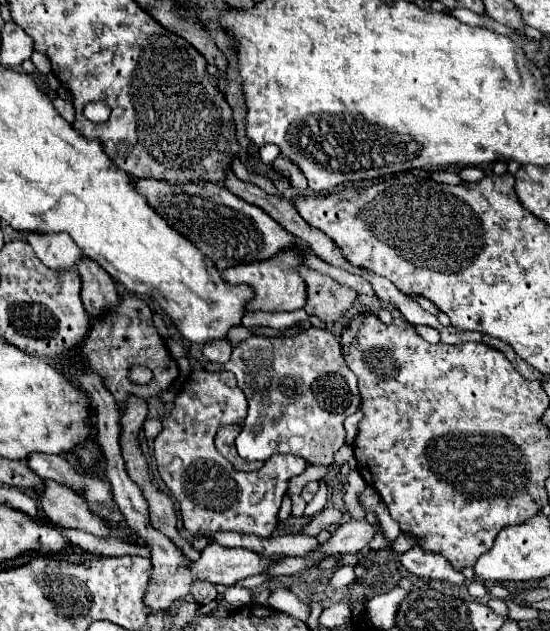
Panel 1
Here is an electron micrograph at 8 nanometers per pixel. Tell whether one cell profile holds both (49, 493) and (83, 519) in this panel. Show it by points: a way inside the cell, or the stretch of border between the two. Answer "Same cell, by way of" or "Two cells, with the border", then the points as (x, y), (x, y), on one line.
Same cell, by way of (69, 505)

